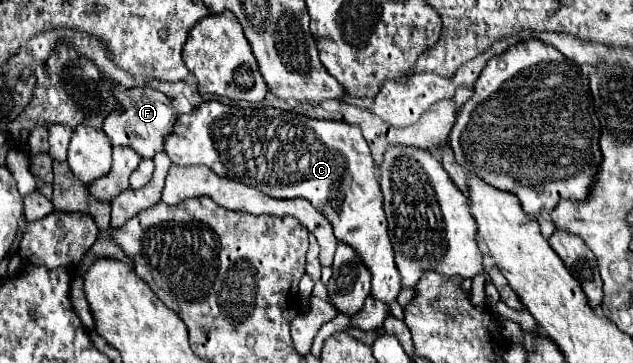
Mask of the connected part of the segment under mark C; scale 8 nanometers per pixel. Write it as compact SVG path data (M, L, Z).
M204 101L190 113L178 117L172 135L166 137L164 151L176 165L182 165L182 167L204 165L220 177L230 177L270 197L308 199L332 223L336 239L342 243L348 243L360 253L362 261L372 273L374 299L384 301L384 303L396 301L398 293L402 291L400 273L396 269L394 251L392 251L390 237L388 237L386 215L382 209L382 191L376 179L378 177L376 165L374 165L374 159L370 157L370 149L358 125L350 125L344 121L332 121L332 119L312 119L312 117L296 115L296 113L290 113L290 121L286 121L284 113L274 107L242 109L242 107L224 105L220 101Z

